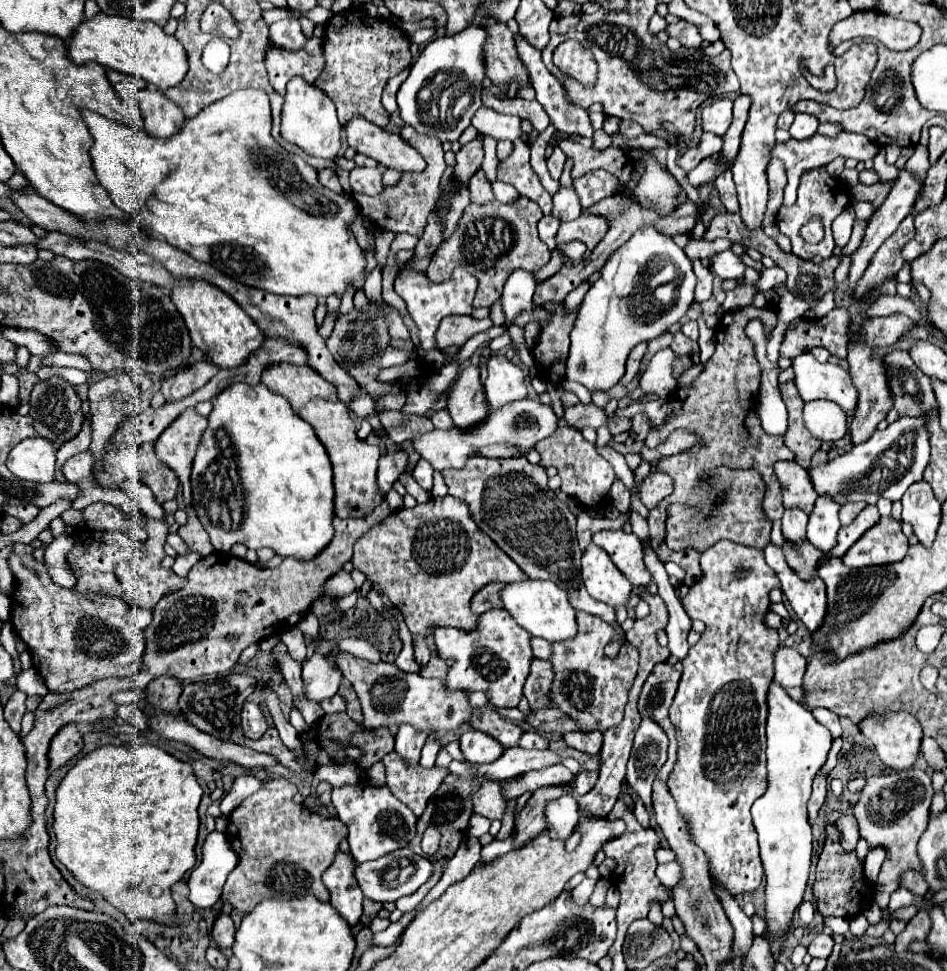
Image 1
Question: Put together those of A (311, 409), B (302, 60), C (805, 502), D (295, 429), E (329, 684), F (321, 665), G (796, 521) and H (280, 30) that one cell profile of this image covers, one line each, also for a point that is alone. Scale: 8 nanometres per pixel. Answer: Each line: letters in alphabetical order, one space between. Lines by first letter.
A
B
C
D
E F
G
H

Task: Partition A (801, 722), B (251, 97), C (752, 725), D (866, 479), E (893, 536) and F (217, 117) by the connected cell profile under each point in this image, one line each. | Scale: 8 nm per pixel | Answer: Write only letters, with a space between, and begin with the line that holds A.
A
B F
C
D
E

